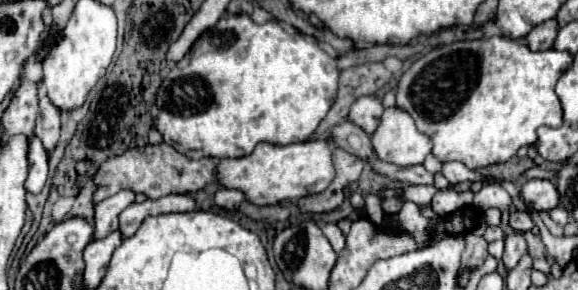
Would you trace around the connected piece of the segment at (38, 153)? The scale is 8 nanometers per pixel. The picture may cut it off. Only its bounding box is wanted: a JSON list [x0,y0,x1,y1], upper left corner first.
[25,138,47,194]

